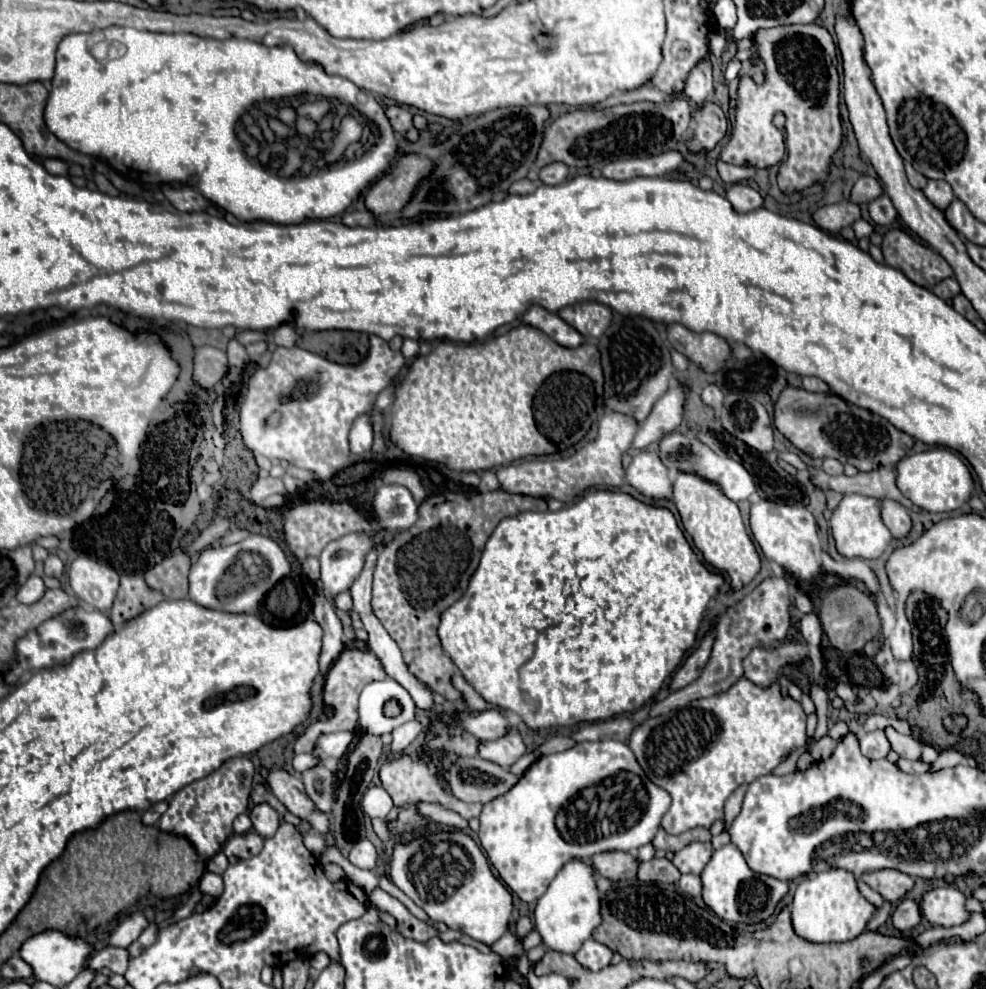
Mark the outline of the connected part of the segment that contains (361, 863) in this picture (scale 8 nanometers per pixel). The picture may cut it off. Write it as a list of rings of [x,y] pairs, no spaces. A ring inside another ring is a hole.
[[[360,840],[358,844],[354,844],[353,849],[352,854],[348,856],[350,862],[355,863],[360,868],[364,868],[364,870],[374,870],[376,868],[378,850],[374,848],[374,844],[370,840]],[[355,850],[358,854],[353,854]]]

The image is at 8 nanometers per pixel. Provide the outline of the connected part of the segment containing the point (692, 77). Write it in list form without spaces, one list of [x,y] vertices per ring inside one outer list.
[[[702,58],[686,76],[686,82],[684,82],[684,92],[690,96],[690,100],[694,102],[696,108],[700,108],[708,98],[710,94],[714,92],[714,86],[712,86],[712,64],[706,58]]]

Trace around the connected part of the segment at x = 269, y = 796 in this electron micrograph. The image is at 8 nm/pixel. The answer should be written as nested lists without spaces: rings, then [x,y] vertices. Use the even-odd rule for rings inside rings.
[[[256,784],[256,786],[252,788],[252,796],[250,796],[250,798],[252,798],[254,804],[262,804],[262,802],[264,802],[264,804],[270,804],[270,806],[272,806],[276,812],[280,812],[280,814],[286,812],[286,808],[284,808],[284,806],[280,804],[280,800],[266,788],[266,784]]]

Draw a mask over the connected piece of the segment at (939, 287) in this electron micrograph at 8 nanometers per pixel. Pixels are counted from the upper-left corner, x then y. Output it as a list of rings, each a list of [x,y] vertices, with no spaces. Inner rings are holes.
[[[954,277],[946,278],[946,280],[942,280],[940,284],[936,284],[934,286],[934,290],[932,290],[938,298],[942,298],[942,300],[948,300],[948,298],[952,298],[952,296],[956,296],[961,293],[960,285],[957,280],[954,280]]]

